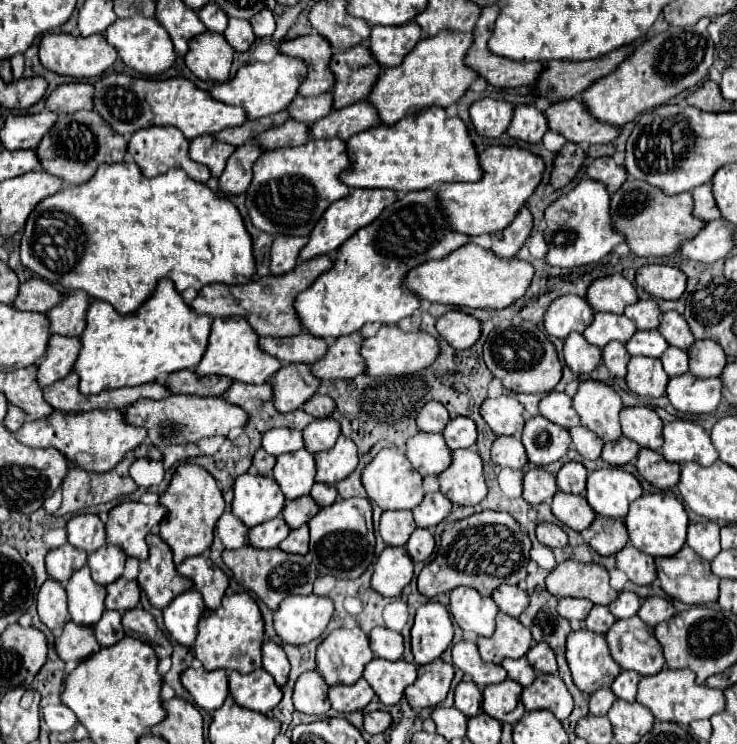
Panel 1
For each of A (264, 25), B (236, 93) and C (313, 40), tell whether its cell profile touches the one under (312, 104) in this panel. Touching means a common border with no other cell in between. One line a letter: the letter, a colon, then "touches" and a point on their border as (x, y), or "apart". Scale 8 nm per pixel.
A: apart
B: touches (290, 101)
C: touches (314, 95)

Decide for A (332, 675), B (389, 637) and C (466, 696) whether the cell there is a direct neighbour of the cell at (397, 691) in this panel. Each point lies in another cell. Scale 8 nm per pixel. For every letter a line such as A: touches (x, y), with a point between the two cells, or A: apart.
A: touches (365, 666)
B: touches (387, 659)
C: apart

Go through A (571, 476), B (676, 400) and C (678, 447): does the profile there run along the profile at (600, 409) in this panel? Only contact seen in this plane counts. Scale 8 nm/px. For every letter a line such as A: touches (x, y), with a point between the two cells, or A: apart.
A: apart
B: apart
C: apart

